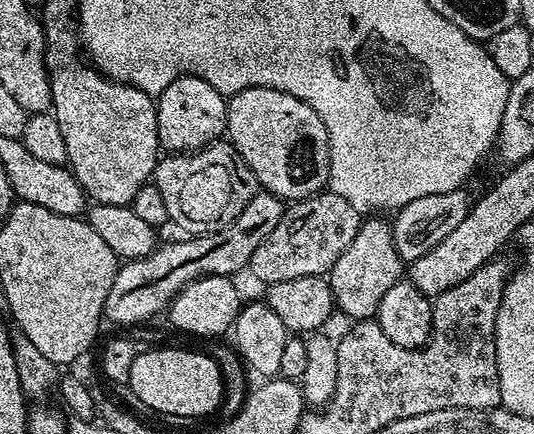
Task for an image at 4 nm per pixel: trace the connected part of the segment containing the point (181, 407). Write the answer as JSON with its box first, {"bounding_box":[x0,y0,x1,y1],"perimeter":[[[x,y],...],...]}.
{"bounding_box":[128,347,223,417],"perimeter":[[[148,347],[134,360],[128,379],[129,389],[145,408],[171,417],[203,417],[215,413],[223,399],[222,373],[218,363],[206,352]]]}

